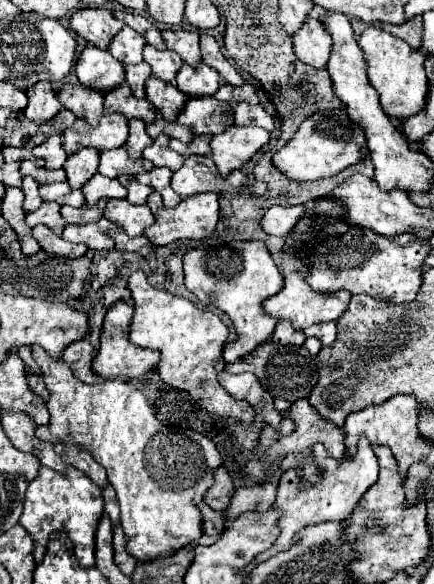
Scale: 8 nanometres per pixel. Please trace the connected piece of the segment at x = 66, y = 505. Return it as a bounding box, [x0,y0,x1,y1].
[20,466,104,568]

